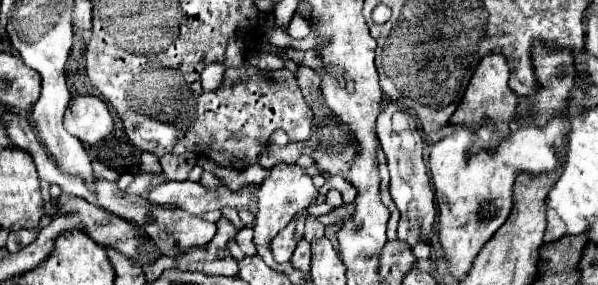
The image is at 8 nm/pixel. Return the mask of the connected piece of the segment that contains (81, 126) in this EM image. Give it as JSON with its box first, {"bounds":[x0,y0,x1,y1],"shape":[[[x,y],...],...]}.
{"bounds":[64,95,112,145],"shape":[[[92,95],[76,96],[72,97],[64,115],[64,127],[82,143],[96,145],[112,133],[110,117],[110,109],[102,99]]]}

